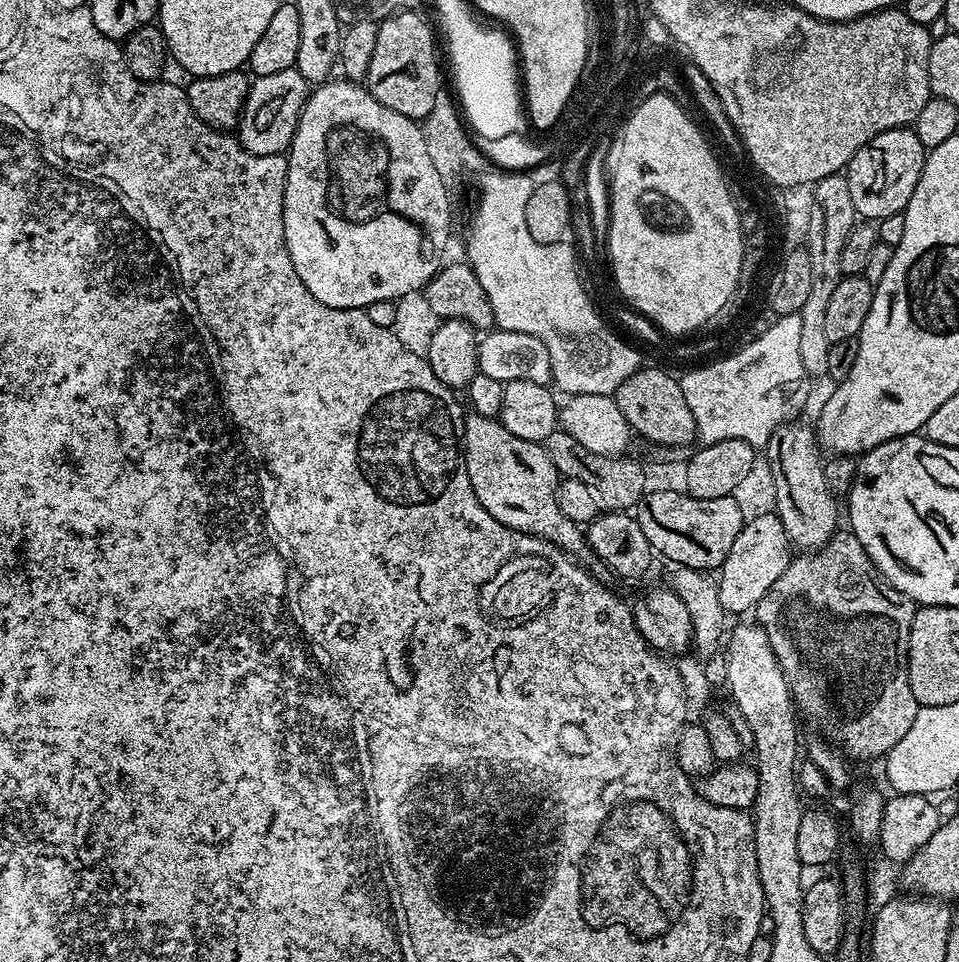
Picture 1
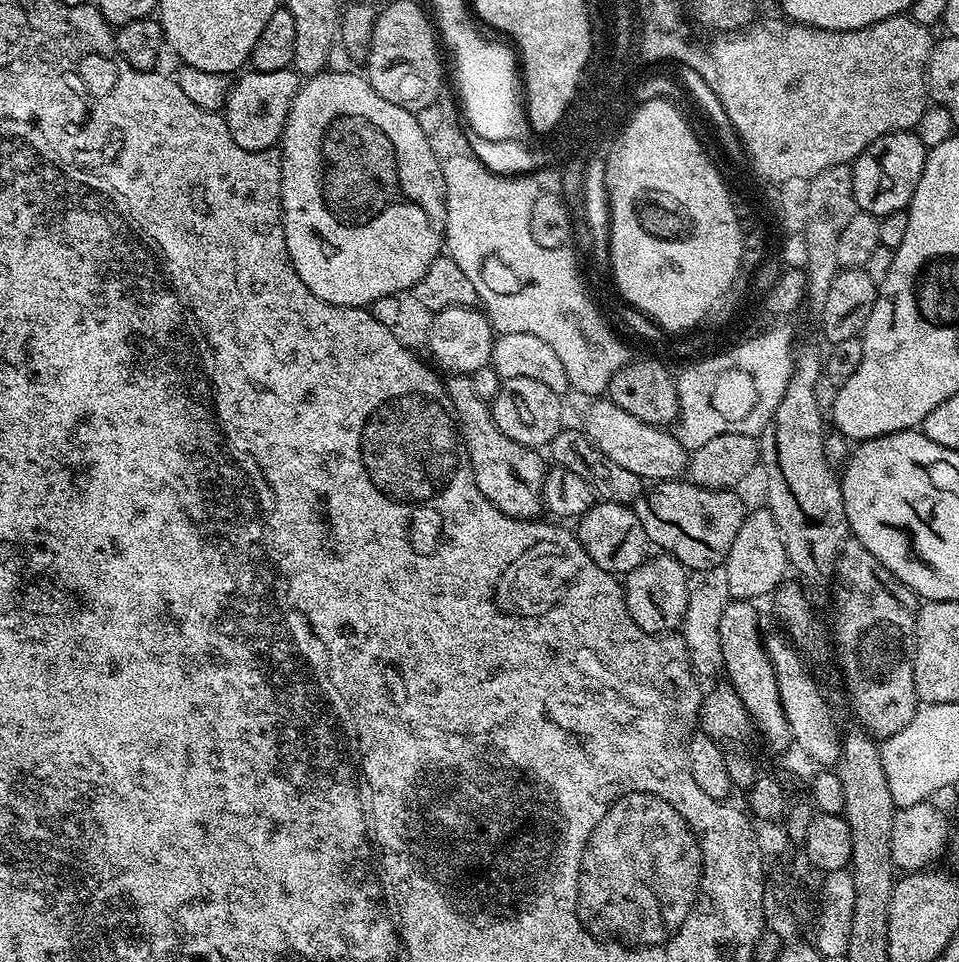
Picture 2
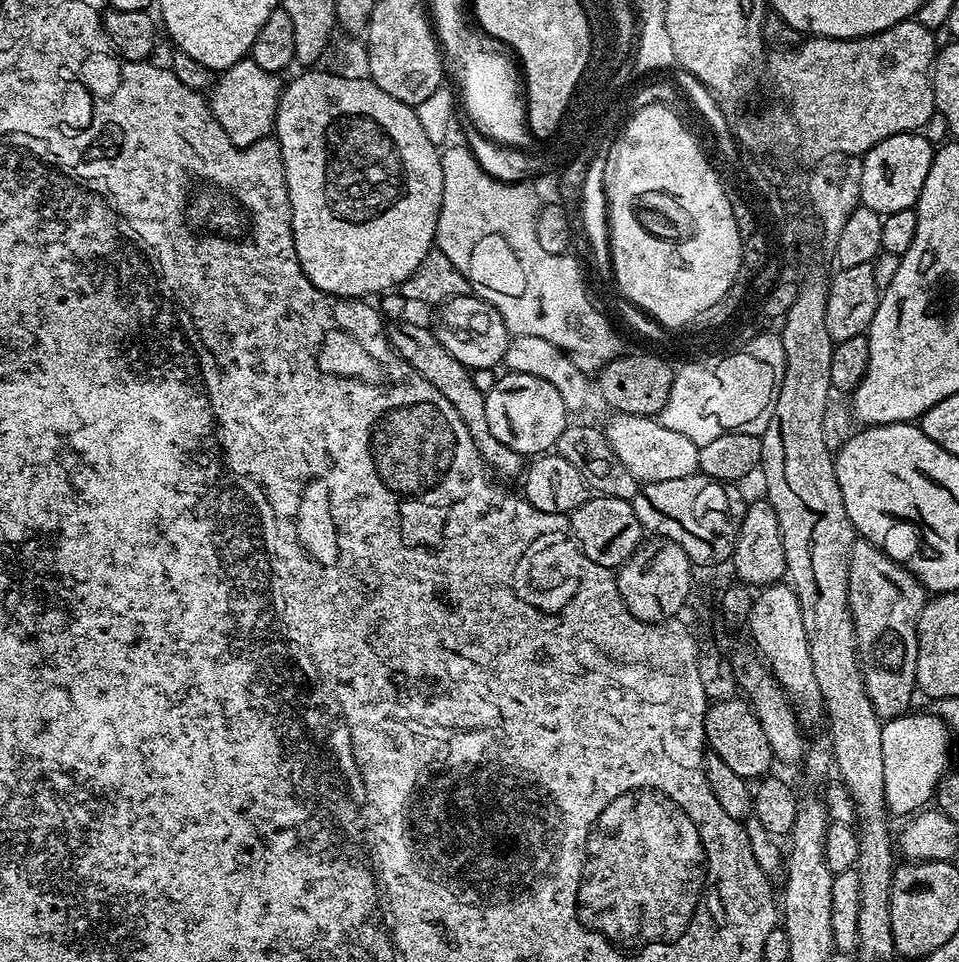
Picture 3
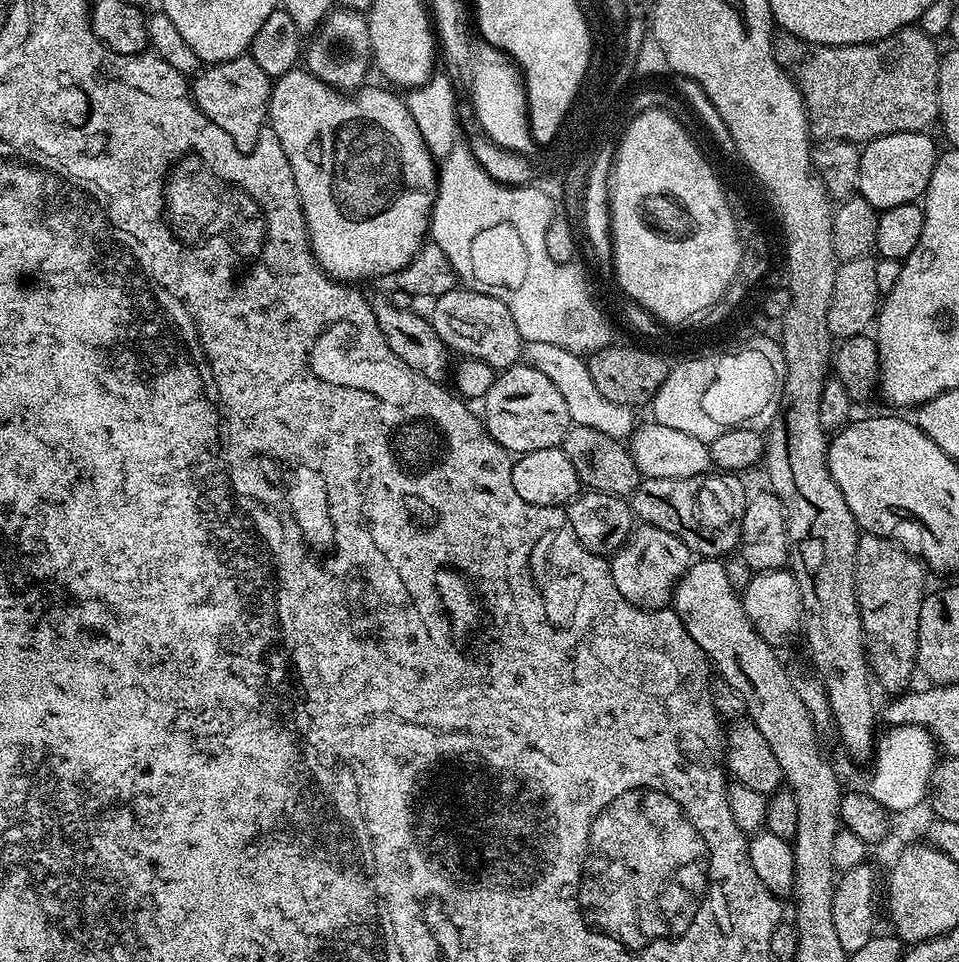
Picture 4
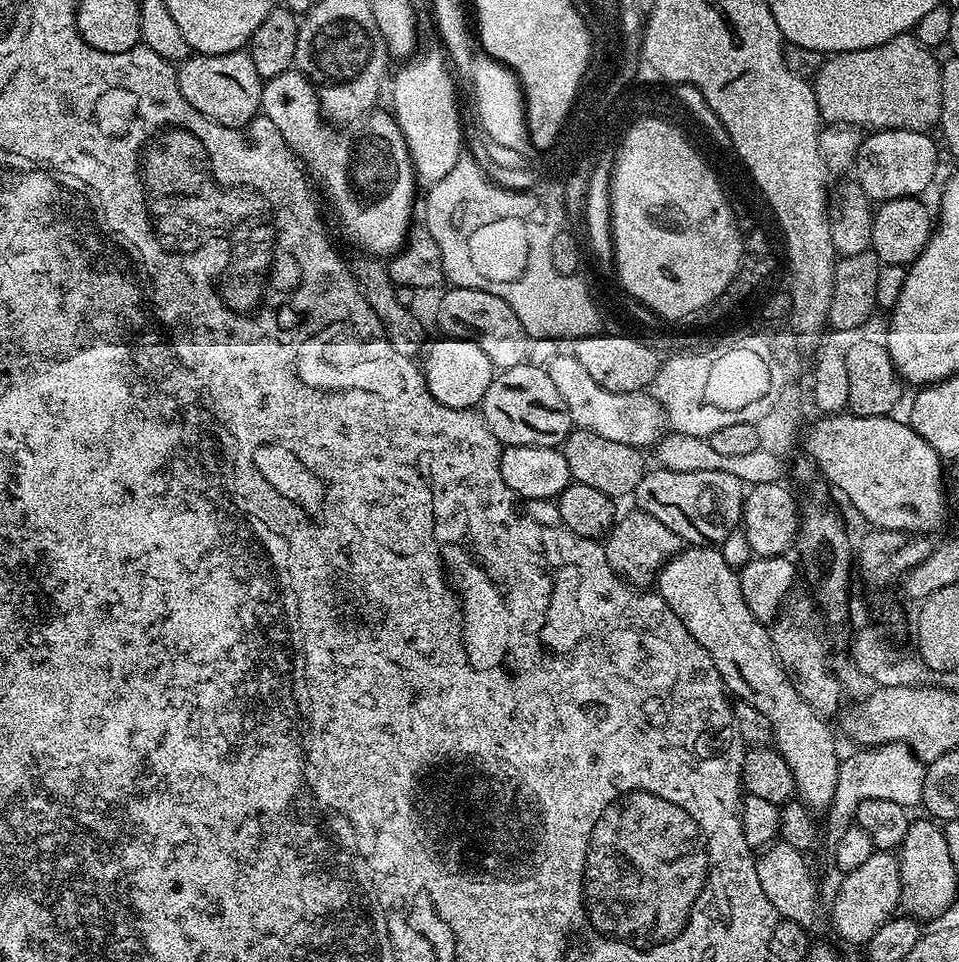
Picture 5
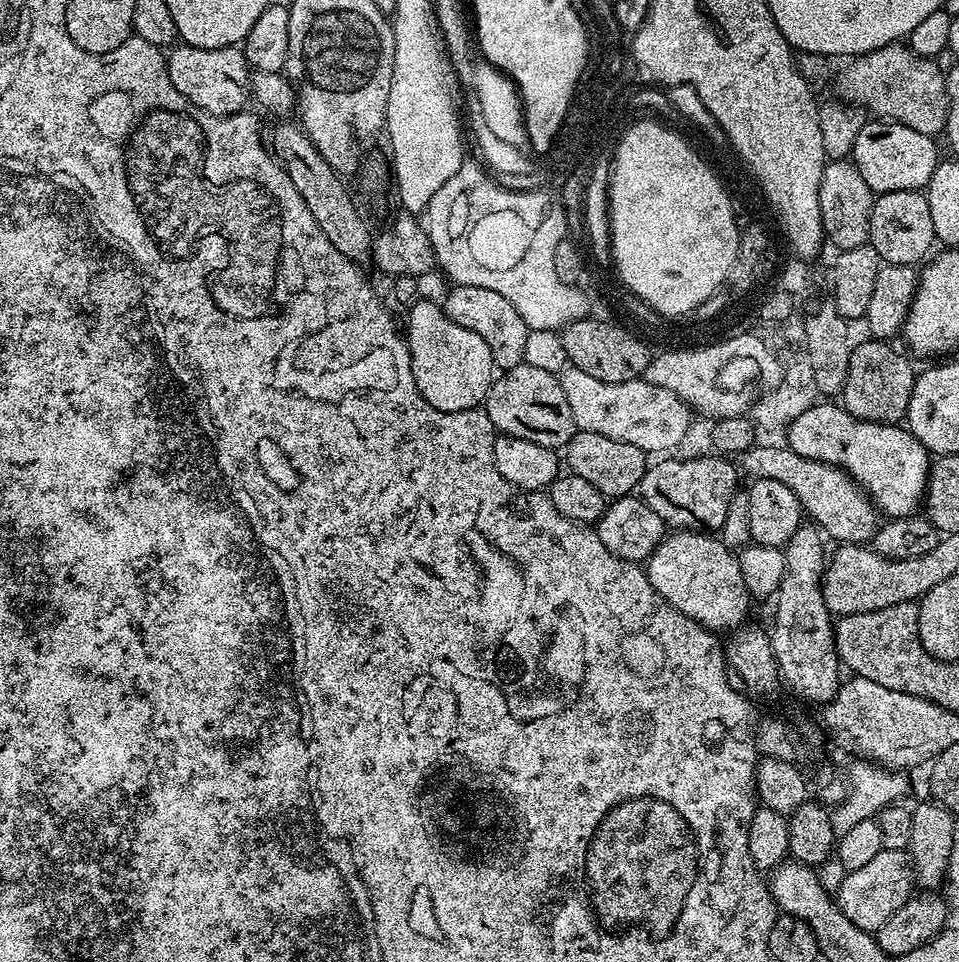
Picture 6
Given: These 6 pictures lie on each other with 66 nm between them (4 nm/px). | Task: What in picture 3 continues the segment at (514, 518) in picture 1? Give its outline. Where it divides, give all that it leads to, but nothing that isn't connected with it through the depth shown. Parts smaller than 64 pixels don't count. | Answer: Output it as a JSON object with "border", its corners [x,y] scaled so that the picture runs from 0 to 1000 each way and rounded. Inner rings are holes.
{"border":[[[413,335],[404,342],[405,354],[408,356],[410,364],[424,378],[432,380],[432,385],[436,385],[436,389],[440,389],[440,393],[444,393],[444,397],[448,397],[448,401],[453,401],[453,405],[460,407],[469,418],[469,422],[478,426],[482,439],[486,439],[486,447],[490,447],[501,473],[511,483],[512,490],[517,493],[522,491],[526,495],[541,496],[548,486],[547,475],[541,474],[536,468],[532,468],[532,464],[519,459],[519,455],[511,451],[507,443],[505,409],[498,405],[498,401],[494,401],[492,387],[482,376],[478,376],[478,372],[473,372],[473,368],[469,368],[469,364],[461,360],[461,356],[457,356],[449,340],[441,341],[438,337],[423,336]]]}

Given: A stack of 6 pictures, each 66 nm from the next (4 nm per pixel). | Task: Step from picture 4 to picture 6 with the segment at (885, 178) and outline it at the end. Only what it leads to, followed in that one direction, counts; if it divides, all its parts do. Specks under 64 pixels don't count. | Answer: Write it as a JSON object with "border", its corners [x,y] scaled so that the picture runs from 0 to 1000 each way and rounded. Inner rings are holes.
{"border":[[[909,123],[899,131],[899,135],[895,135],[886,165],[910,202],[932,198],[953,200],[967,196],[974,181],[978,167],[976,149],[973,142],[957,139],[957,135],[949,135],[949,131]]]}

